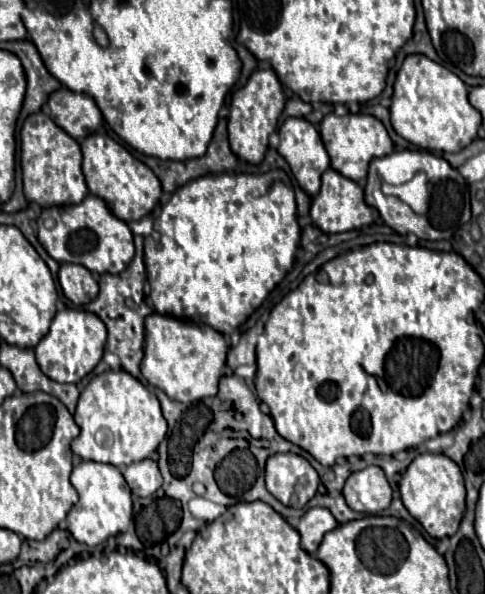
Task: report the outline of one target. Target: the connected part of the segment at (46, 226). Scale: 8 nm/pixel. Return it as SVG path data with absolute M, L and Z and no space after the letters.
M87 195L79 205L43 209L43 213L37 219L37 225L39 243L55 261L77 263L97 275L121 273L135 253L133 233L129 231L127 223L115 219L115 215L107 211L107 205L101 199L95 199L93 195Z

